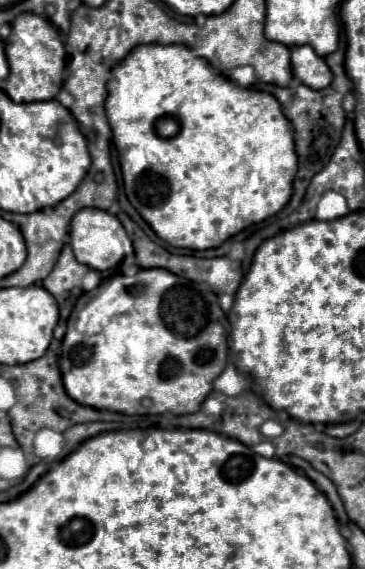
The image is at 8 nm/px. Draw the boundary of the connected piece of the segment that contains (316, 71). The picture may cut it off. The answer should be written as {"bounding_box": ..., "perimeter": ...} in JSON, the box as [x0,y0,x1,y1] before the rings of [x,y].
{"bounding_box":[291,45,333,89],"perimeter":[[[309,45],[291,49],[291,67],[293,75],[311,89],[323,89],[333,79],[325,59],[319,57]]]}

